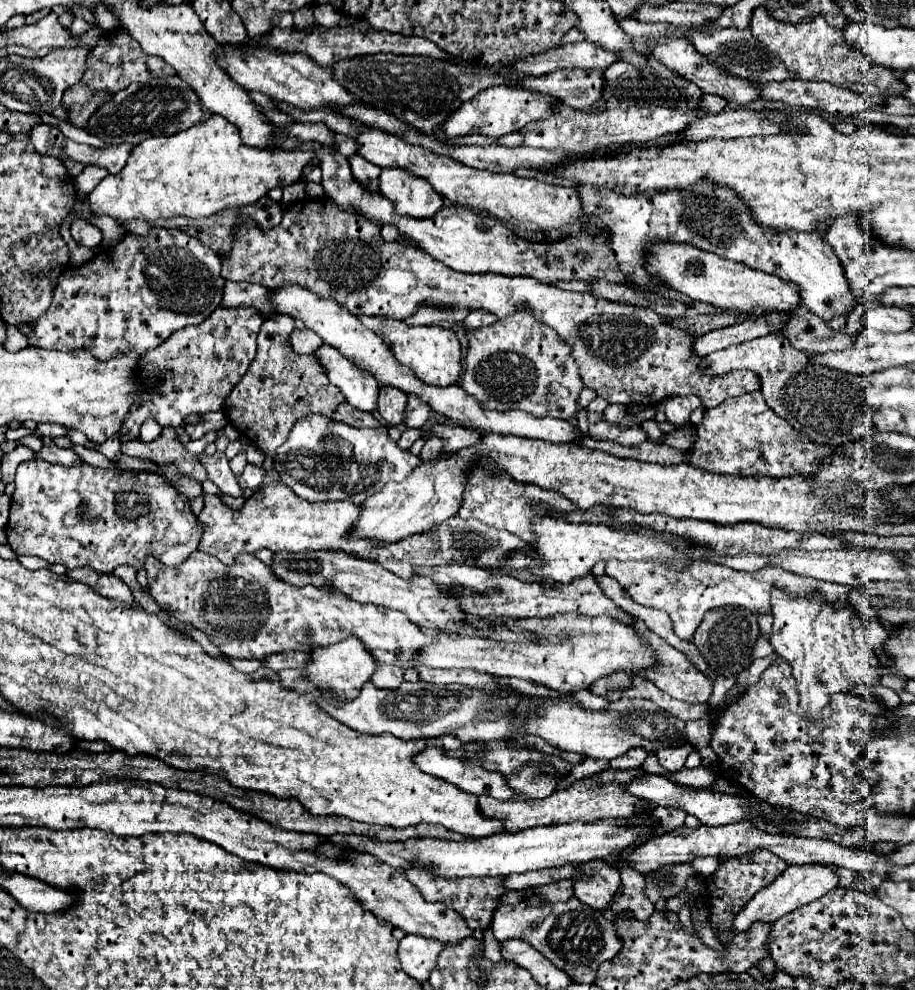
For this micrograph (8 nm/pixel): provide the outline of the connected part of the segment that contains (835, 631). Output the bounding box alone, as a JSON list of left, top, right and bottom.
[770,589,882,737]

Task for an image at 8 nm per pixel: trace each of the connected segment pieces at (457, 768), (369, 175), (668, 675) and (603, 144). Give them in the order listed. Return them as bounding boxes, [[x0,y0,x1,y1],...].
[[414,745,518,799],[348,155,380,193],[634,621,714,705],[520,57,704,153]]

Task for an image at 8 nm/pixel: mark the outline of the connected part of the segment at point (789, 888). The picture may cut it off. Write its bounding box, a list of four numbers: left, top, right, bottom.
[732,863,838,933]

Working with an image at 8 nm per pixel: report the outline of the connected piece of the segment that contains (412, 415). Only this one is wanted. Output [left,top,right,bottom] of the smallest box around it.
[404,397,430,427]

